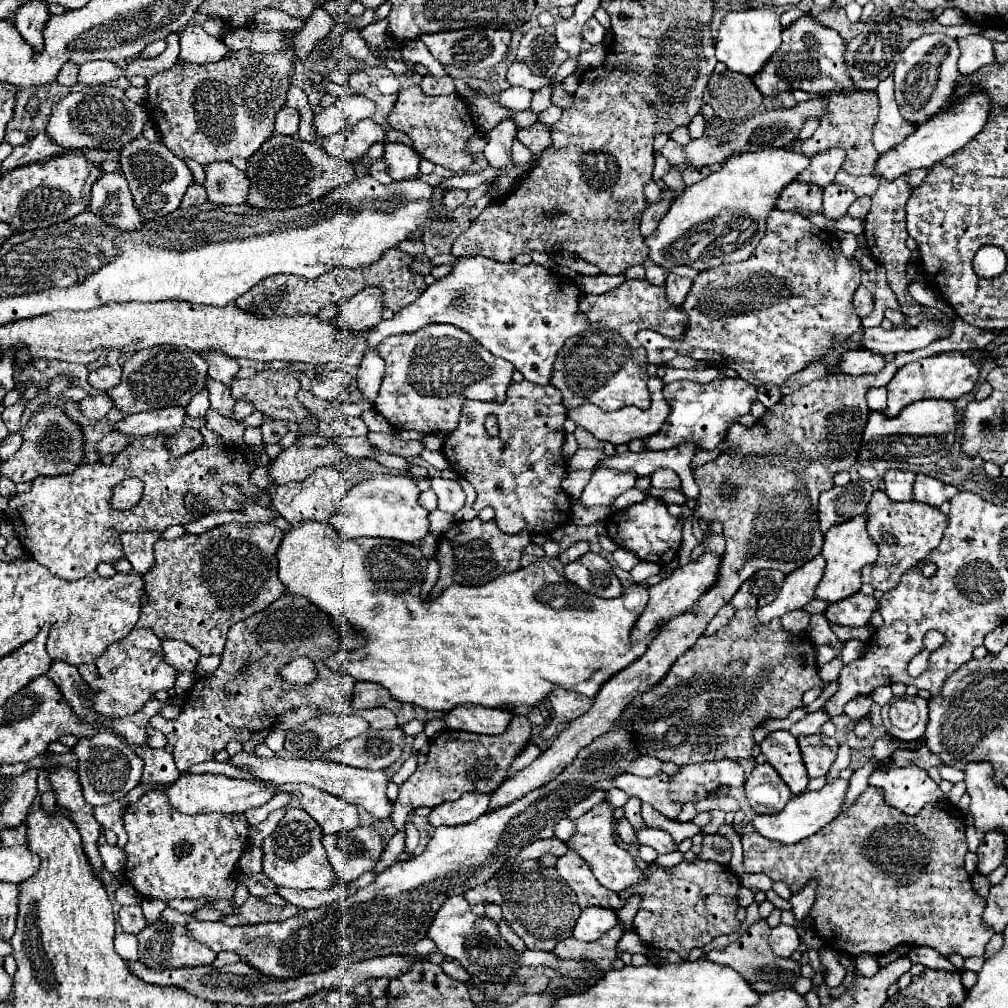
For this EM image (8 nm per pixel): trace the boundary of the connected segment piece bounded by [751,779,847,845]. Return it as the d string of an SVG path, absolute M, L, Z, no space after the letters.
M837 779L833 783L827 783L821 791L805 791L803 795L793 795L789 799L789 803L785 805L783 811L775 813L775 815L755 815L751 825L767 839L783 843L783 845L791 845L797 843L805 837L811 837L813 833L817 833L821 827L825 827L827 823L831 823L839 813L841 813L841 805L847 793L847 781L845 779Z

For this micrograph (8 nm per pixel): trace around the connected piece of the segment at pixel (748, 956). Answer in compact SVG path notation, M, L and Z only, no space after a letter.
M765 919L753 923L741 937L741 941L731 943L725 949L713 949L709 951L707 959L721 963L721 965L729 965L733 967L737 973L741 973L747 981L751 981L753 989L759 989L759 993L767 993L767 991L775 991L775 989L787 989L793 987L793 983L801 977L801 965L793 959L783 959L783 957L775 957L775 953L771 953L769 947L769 925Z

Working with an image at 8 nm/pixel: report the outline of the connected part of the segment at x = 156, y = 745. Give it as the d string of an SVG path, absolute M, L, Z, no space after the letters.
M151 725L147 727L147 735L149 735L149 741L147 741L147 743L149 743L153 749L163 749L163 747L167 745L165 737L163 737L163 735L161 735L157 729L153 729Z

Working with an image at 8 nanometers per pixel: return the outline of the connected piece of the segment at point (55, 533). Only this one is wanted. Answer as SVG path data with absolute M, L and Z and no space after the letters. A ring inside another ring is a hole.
M143 437L141 441L133 441L129 447L125 447L119 455L115 455L111 465L105 463L93 463L93 465L83 465L81 469L77 469L71 475L55 475L55 477L39 477L33 481L31 491L27 493L17 493L9 499L9 505L5 509L5 517L9 519L9 523L15 529L17 539L21 541L21 545L25 547L25 551L43 567L47 567L53 575L67 579L67 581L77 581L81 577L85 577L87 573L95 571L95 567L99 563L113 563L115 559L123 557L123 549L121 549L121 541L119 535L121 533L133 533L133 531L165 531L169 525L185 525L189 521L193 521L193 513L185 507L183 497L187 493L197 493L201 497L201 501L205 501L209 505L211 511L219 511L219 509L227 509L227 511L241 511L243 507L239 503L235 503L233 499L225 497L221 493L221 487L225 483L239 483L243 489L243 495L251 501L255 501L261 507L271 507L271 497L265 489L257 489L255 485L251 485L249 481L249 473L251 467L247 463L245 451L237 449L237 447L207 447L203 445L201 449L195 449L193 453L187 453L183 457L171 457L169 451L163 447L163 437ZM127 477L137 477L143 481L145 489L143 489L143 497L141 501L129 509L129 511L115 511L109 505L109 497L111 491L117 483L121 483Z

